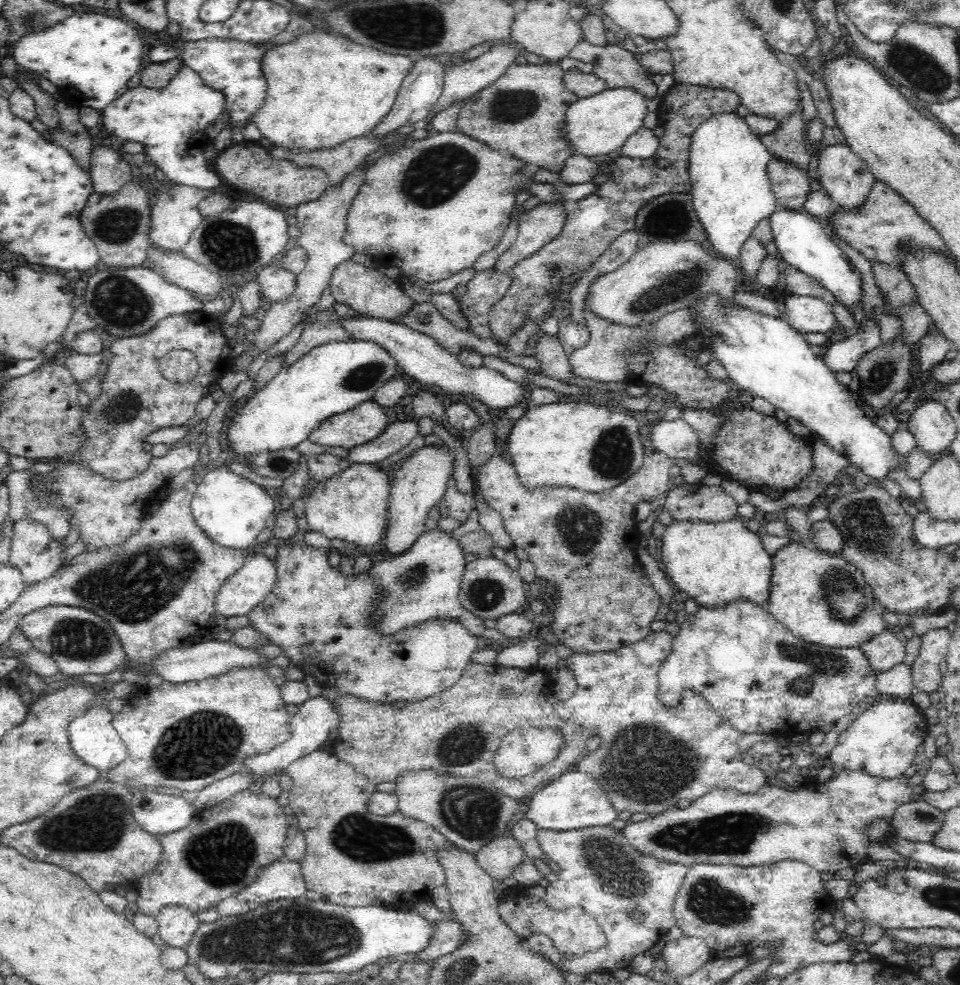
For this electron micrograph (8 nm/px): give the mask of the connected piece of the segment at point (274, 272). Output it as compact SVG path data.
M275 264L260 270L254 276L266 303L284 302L296 289L297 276Z

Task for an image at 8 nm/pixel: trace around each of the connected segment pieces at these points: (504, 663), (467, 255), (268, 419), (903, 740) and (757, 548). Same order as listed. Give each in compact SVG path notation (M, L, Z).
M528 639L518 641L517 645L506 644L496 656L495 664L506 668L534 669L537 668L540 648L544 641Z
M442 132L422 140L415 140L407 147L398 147L393 151L388 151L372 166L366 170L365 179L353 198L352 205L347 214L347 224L343 242L352 246L356 253L370 256L386 266L398 268L408 279L416 279L422 283L433 283L440 280L446 280L462 270L471 268L483 254L489 253L502 240L504 230L508 228L512 210L516 205L517 188L521 187L527 180L524 163L516 157L507 156L505 153L490 148L482 141L466 136L461 132Z
M352 340L352 341L342 341L342 342L332 342L324 344L323 346L314 348L311 352L308 352L303 358L295 361L294 364L284 367L276 376L273 376L266 384L258 389L252 396L244 398L239 402L231 411L230 411L230 421L231 425L227 430L227 439L230 442L232 450L240 456L256 456L260 452L276 452L280 449L294 449L295 446L298 446L300 442L304 442L307 439L309 434L320 426L324 420L333 414L340 414L341 412L346 412L352 410L352 408L357 407L360 403L371 400L375 392L380 388L384 383L387 383L393 376L399 375L396 372L398 365L386 349L382 346L372 343L371 341L366 340Z
M880 698L842 732L834 751L829 755L828 764L840 766L843 770L866 772L883 779L896 778L912 768L917 748L925 740L929 729L924 712L913 702Z
M734 518L722 522L673 521L663 533L661 554L665 574L670 583L692 597L701 607L720 608L736 600L749 600L758 606L766 607L770 596L772 557L763 547L761 537L749 531L740 519Z

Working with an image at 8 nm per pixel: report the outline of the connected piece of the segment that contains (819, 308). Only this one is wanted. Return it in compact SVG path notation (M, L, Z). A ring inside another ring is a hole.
M787 295L784 298L787 323L802 335L810 332L826 333L837 322L831 305L813 296Z

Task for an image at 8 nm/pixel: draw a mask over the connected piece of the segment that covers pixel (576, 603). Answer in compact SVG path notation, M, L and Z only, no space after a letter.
M497 452L480 466L480 472L474 476L474 486L478 486L479 493L488 506L500 513L513 546L527 552L528 560L534 564L536 578L557 586L554 621L549 631L573 653L613 651L630 646L651 633L650 624L654 622L662 603L636 556L642 534L638 530L634 510L640 502L665 496L672 486L670 468L674 464L675 459L672 457L652 452L623 484L600 493L568 487L526 489L513 465L506 463Z

